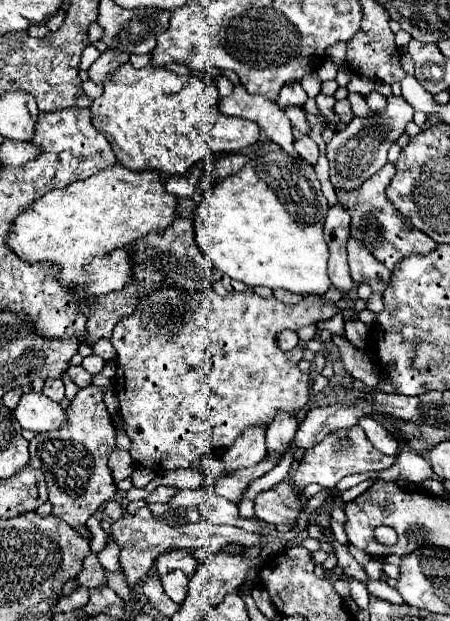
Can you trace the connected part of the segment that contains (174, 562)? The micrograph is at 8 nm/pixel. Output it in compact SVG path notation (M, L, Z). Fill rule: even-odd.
M174 549L174 551L168 551L168 553L162 553L158 559L156 559L156 571L160 575L166 575L174 569L180 569L184 571L188 577L194 573L196 569L196 559L192 557L190 551L182 551L182 549Z

